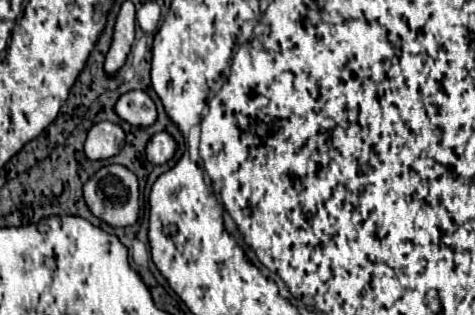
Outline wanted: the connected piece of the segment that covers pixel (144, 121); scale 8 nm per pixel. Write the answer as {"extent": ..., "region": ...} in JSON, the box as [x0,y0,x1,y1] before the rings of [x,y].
{"extent":[113,90,157,126],"region":[[[143,90],[125,92],[113,106],[115,114],[129,122],[131,126],[151,126],[157,120],[157,110],[153,100]]]}

